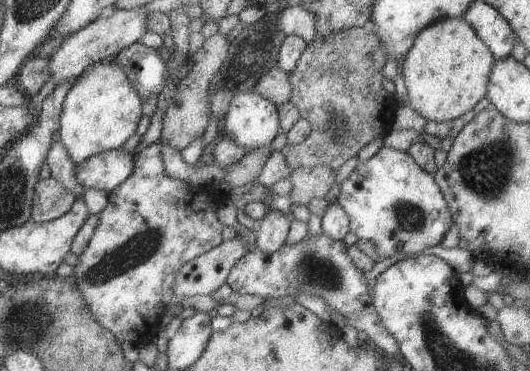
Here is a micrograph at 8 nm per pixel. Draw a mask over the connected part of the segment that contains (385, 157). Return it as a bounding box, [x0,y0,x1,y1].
[335,145,451,263]

